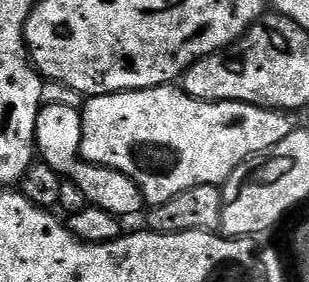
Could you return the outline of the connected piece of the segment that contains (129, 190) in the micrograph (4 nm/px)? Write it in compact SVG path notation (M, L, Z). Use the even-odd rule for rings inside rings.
M40 126L35 132L35 150L42 162L53 165L57 173L63 176L64 180L71 182L87 198L88 204L93 207L105 209L105 213L113 213L120 217L135 215L139 210L144 210L143 194L137 185L125 173L117 173L117 169L102 167L96 163L88 163L79 154L81 145L82 130L75 127L46 127Z

